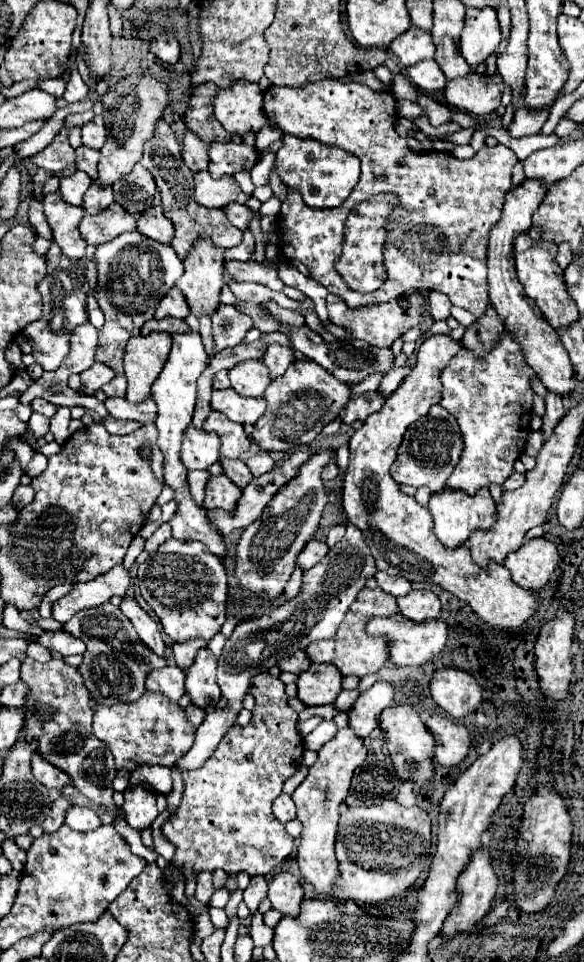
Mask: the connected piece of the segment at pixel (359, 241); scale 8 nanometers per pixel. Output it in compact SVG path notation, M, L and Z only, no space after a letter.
M390 194L376 196L374 200L362 202L346 220L346 238L344 238L344 252L336 262L336 268L344 282L358 292L374 292L384 282L384 260L382 260L382 246L386 238L386 220L392 212L396 200Z

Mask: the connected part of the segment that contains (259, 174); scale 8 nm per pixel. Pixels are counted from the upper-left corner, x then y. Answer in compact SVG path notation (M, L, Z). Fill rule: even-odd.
M270 152L270 154L266 154L264 158L260 158L260 162L252 168L250 174L252 174L254 186L262 186L262 184L268 182L268 174L270 174L270 168L272 168L274 160L276 160L276 154Z

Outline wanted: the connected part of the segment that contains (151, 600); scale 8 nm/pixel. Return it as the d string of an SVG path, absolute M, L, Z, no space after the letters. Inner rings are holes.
M166 540L160 548L138 566L138 586L142 598L160 618L164 632L174 642L190 638L210 640L220 632L226 620L226 598L228 598L228 576L218 556L212 556L200 542Z

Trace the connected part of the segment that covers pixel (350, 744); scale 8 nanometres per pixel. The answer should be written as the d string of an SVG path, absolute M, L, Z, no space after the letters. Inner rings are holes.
M336 732L336 736L318 750L316 764L308 768L308 776L292 794L292 800L298 808L298 820L304 826L302 842L296 856L298 870L302 878L322 896L332 896L334 886L340 880L338 860L334 854L340 806L350 790L354 770L364 764L367 752L364 740L358 738L354 732Z

